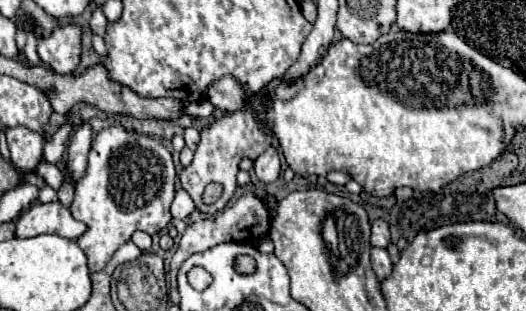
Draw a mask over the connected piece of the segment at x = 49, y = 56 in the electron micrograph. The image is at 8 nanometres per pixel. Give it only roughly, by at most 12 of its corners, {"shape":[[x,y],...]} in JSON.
{"shape":[[58,23],[36,51],[60,75],[82,57],[82,29]]}

